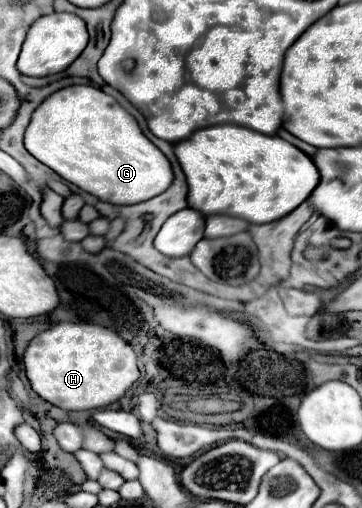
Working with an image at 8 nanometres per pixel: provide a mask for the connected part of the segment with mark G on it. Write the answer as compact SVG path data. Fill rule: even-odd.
M67 86L53 92L33 112L25 148L61 178L111 204L151 200L173 182L169 160L143 136L137 120L115 98L93 86Z

